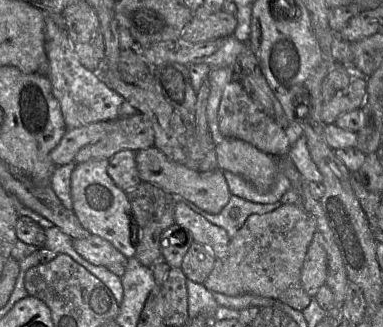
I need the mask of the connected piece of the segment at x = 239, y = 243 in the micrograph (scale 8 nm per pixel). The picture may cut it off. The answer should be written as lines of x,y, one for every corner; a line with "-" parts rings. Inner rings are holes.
283,204
269,213
252,214
231,239
226,254
216,260
203,285
212,293
273,298
302,311
312,297
302,288
301,269
316,231
315,220
298,204

